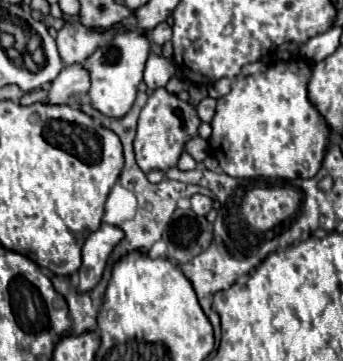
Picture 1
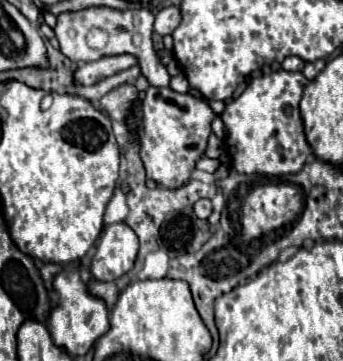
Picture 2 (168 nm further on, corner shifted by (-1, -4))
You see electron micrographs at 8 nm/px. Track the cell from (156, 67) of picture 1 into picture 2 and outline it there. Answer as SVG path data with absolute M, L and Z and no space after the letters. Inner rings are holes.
M89 6L89 8L81 8L75 12L61 12L57 16L57 24L55 24L55 36L61 44L61 52L71 58L73 62L93 62L99 60L101 56L117 56L117 54L135 54L139 58L139 66L141 72L145 74L145 78L149 80L151 86L169 86L171 76L167 74L167 68L159 62L159 58L155 56L153 44L151 44L151 32L153 32L153 12L147 8L141 10L117 10L117 8L107 8L107 6ZM99 28L103 32L107 32L109 40L101 50L89 48L87 46L87 34Z

